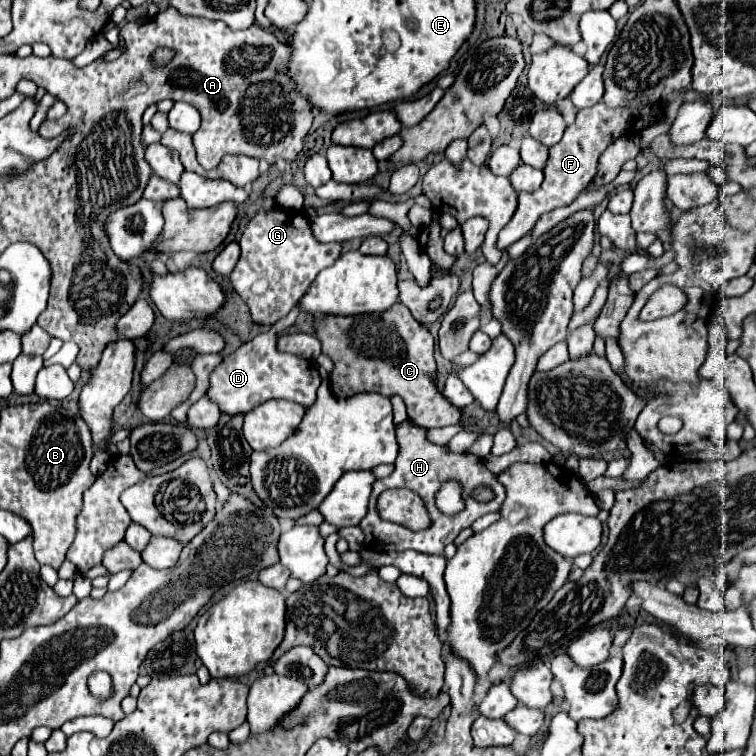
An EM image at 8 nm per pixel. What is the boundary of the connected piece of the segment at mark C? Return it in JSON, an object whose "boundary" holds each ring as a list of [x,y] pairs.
{"boundary":[[[396,303],[384,313],[356,317],[324,317],[324,325],[316,329],[322,353],[334,361],[330,375],[334,395],[346,399],[356,393],[376,391],[392,397],[400,395],[406,403],[408,417],[426,429],[456,425],[460,409],[450,405],[436,389],[432,377],[436,373],[434,339],[422,323],[414,321],[410,311]]]}

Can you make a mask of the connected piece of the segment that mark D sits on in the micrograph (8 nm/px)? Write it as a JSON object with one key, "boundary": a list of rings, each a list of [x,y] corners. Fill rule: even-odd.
{"boundary":[[[276,331],[256,335],[240,345],[234,353],[226,355],[222,363],[210,375],[210,387],[206,397],[218,403],[226,415],[248,413],[268,399],[286,399],[304,407],[314,405],[316,391],[320,387],[320,375],[312,359],[302,359],[276,349]]]}

